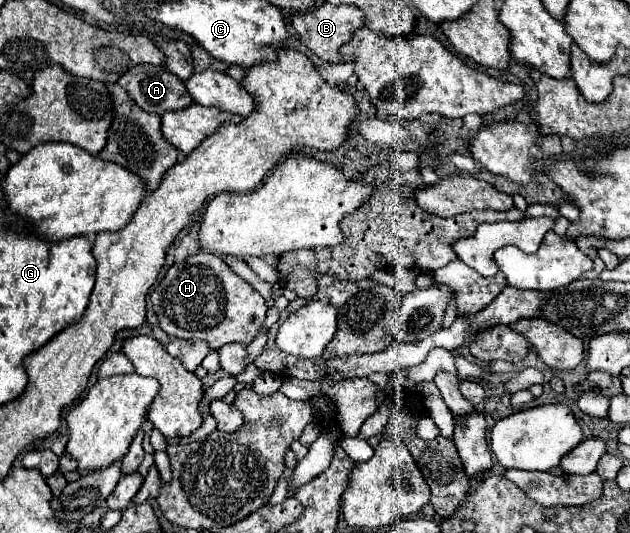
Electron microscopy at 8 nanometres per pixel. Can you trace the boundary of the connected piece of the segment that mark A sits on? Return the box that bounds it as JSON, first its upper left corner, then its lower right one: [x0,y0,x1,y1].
[117,64,193,114]

